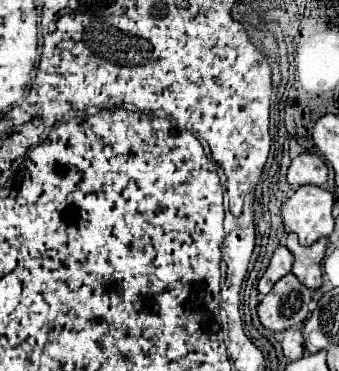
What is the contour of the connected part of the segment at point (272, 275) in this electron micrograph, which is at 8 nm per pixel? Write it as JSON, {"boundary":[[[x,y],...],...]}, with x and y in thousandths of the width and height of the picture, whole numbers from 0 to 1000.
{"boundary":[[[823,660],[817,677],[805,682],[805,693],[799,693],[799,709],[794,709],[782,741],[764,757],[764,795],[776,801],[782,790],[794,790],[799,774],[811,768],[811,757],[823,757],[835,741],[847,741],[858,730],[858,714],[864,714],[858,677],[847,666]]]}

